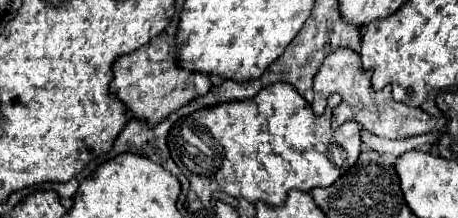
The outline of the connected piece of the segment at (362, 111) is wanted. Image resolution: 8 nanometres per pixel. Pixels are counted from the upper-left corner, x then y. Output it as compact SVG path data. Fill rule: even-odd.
M336 49L334 53L330 53L330 57L326 57L326 61L322 63L322 67L318 69L318 73L314 77L314 103L312 103L314 113L316 115L324 113L328 93L340 93L342 103L338 107L334 107L334 111L332 111L332 115L334 115L332 125L342 125L344 121L352 119L352 121L360 123L364 129L368 129L370 133L388 137L388 139L402 139L402 137L410 137L410 135L430 133L436 129L436 119L430 117L424 109L420 109L420 107L412 109L412 107L406 107L404 103L394 101L391 85L380 91L374 91L370 81L366 79L370 75L372 75L372 71L362 69L360 55L354 49Z

